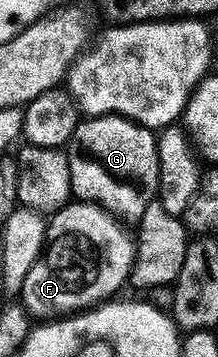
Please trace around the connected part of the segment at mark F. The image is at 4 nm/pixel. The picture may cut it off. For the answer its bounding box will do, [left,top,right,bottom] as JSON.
[21,200,135,320]

